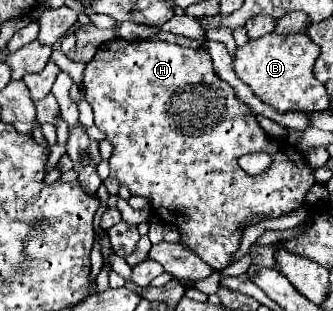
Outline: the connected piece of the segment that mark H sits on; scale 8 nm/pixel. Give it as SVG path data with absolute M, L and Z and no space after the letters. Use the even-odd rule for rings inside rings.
M123 38L119 40L111 40L111 42L105 42L99 52L95 54L95 58L87 64L87 70L85 70L85 78L83 78L83 92L85 92L85 100L93 106L93 112L95 112L95 126L99 130L103 130L107 134L107 140L113 144L113 156L109 160L109 166L111 166L111 176L117 178L123 186L127 186L131 190L133 196L143 196L151 202L151 208L155 210L155 214L163 220L163 222L169 222L173 226L177 226L179 234L181 234L181 242L193 250L195 254L199 254L213 270L223 270L227 266L233 264L233 254L239 250L239 244L241 244L241 236L243 236L243 230L245 226L249 226L247 218L279 218L279 216L285 216L289 212L295 212L299 208L305 208L307 206L307 192L313 184L317 184L315 176L313 176L313 168L305 162L305 156L295 148L291 146L289 142L285 140L273 140L267 136L267 132L259 126L259 122L255 120L255 114L253 110L241 102L235 94L235 90L225 82L221 80L215 70L213 70L213 62L211 62L211 56L207 52L207 48L187 48L187 46L177 46L177 44L169 44L169 42L151 42L151 40L137 40L137 42L127 42ZM249 152L269 152L273 162L271 166L257 174L257 176L249 176L247 172L241 170L241 166L237 164L237 160L243 156L243 154L249 154Z

